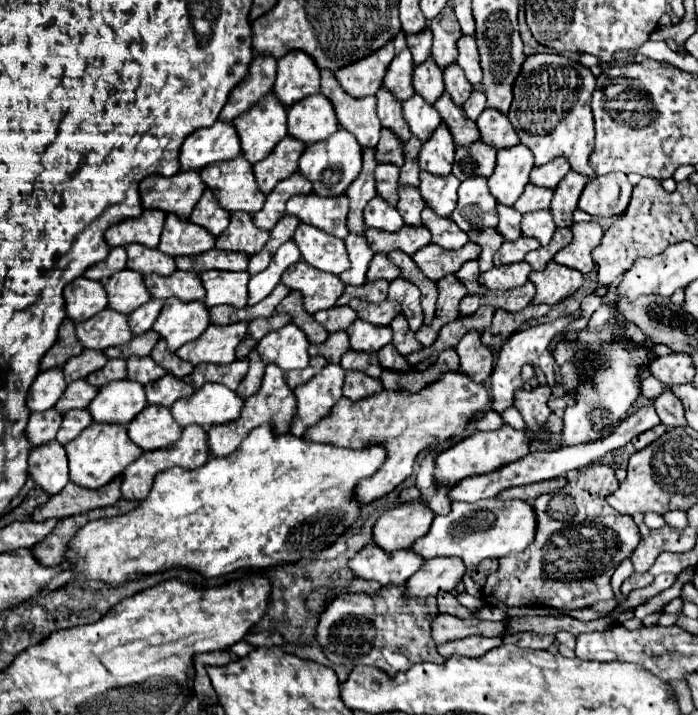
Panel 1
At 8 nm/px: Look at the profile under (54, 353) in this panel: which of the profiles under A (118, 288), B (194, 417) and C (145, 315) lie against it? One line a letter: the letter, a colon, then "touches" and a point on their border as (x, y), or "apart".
A: apart
B: apart
C: apart

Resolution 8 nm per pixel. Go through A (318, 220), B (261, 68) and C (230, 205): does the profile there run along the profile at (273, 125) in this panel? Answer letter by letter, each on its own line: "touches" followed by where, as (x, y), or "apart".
A: apart
B: touches (252, 105)
C: touches (246, 159)

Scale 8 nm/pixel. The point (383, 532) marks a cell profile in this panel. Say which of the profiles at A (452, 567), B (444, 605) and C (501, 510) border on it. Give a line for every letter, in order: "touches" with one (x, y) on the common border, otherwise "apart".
A: apart
B: apart
C: touches (426, 533)

